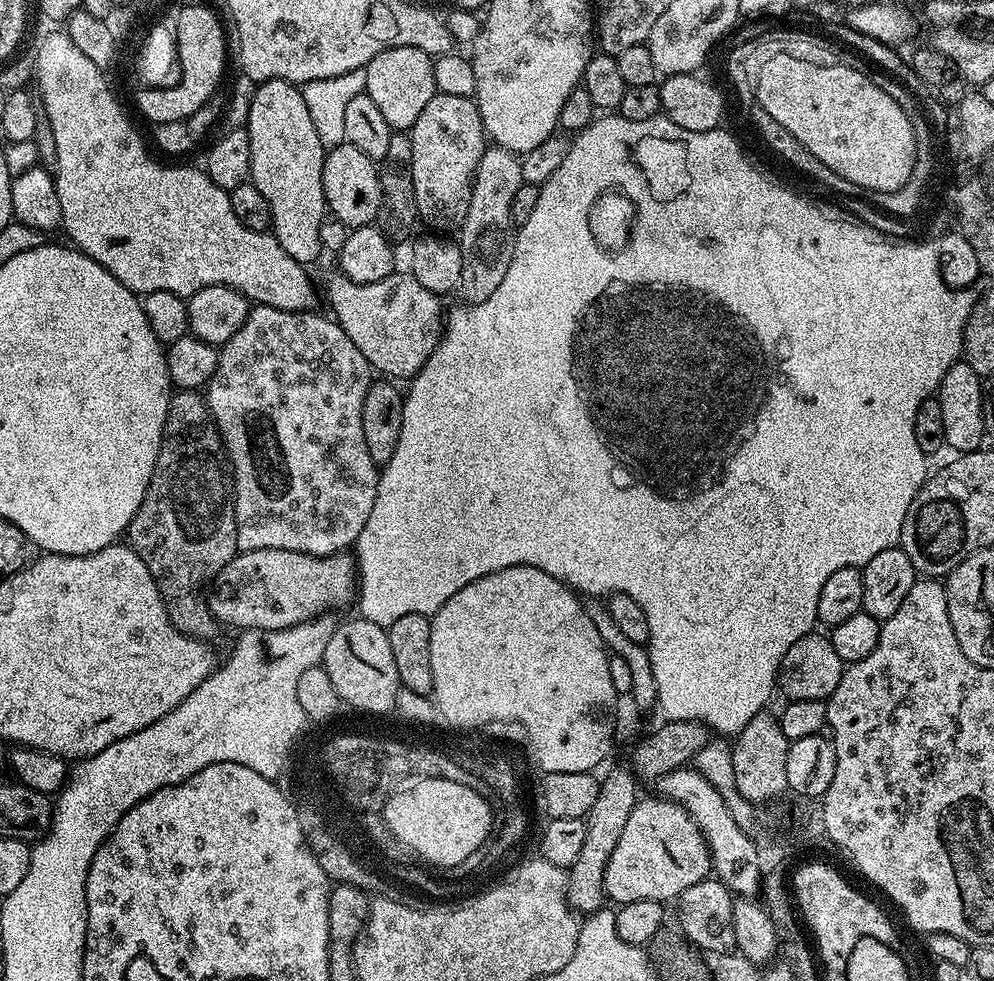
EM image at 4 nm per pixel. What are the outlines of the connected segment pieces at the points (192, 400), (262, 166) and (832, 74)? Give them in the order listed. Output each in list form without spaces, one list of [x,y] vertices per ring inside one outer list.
[[[196,390],[173,391],[172,401],[168,407],[166,426],[164,427],[164,437],[160,443],[158,462],[154,466],[154,474],[150,478],[150,486],[142,498],[142,506],[138,506],[138,514],[134,514],[134,518],[128,523],[126,540],[138,554],[138,558],[142,558],[142,562],[146,562],[146,566],[150,570],[150,574],[154,578],[154,582],[158,586],[158,590],[164,599],[164,605],[168,611],[168,621],[170,621],[170,623],[172,623],[180,632],[187,632],[188,635],[195,636],[196,639],[205,642],[215,641],[216,628],[218,629],[218,621],[216,617],[212,615],[212,611],[208,608],[206,581],[213,574],[223,570],[224,567],[238,555],[238,549],[236,547],[236,509],[234,507],[233,497],[230,495],[230,480],[226,475],[225,468],[226,453],[224,451],[224,444],[220,441],[220,432],[216,429],[216,423],[212,421],[207,399]]]
[[[266,80],[256,84],[256,93],[250,102],[248,122],[250,138],[250,182],[266,198],[272,215],[271,233],[278,238],[282,250],[294,258],[294,262],[312,266],[322,256],[318,229],[322,227],[322,218],[326,214],[322,170],[326,149],[314,130],[314,121],[310,118],[310,109],[306,107],[306,98],[297,85],[285,80]]]
[[[778,53],[760,68],[755,103],[778,126],[790,130],[822,166],[857,189],[896,192],[906,186],[916,165],[916,135],[902,106],[879,88],[871,75],[860,71],[859,67],[822,66]]]

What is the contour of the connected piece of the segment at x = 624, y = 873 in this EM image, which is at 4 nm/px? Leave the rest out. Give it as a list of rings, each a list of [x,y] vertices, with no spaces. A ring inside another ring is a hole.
[[[637,799],[618,837],[618,846],[614,846],[614,854],[606,864],[604,895],[613,905],[639,900],[675,901],[682,890],[709,879],[713,871],[708,843],[692,815],[675,800],[655,799]]]

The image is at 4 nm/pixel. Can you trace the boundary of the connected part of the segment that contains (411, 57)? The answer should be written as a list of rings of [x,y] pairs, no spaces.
[[[398,46],[390,50],[382,50],[365,66],[366,86],[364,91],[378,105],[378,111],[386,117],[386,122],[394,130],[411,130],[414,122],[418,122],[418,114],[422,114],[426,102],[437,94],[434,82],[433,57],[422,50],[410,46]]]

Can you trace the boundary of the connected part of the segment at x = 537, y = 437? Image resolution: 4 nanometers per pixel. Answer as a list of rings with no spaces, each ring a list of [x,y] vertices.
[[[604,114],[593,119],[591,124],[587,124],[582,131],[571,137],[562,166],[558,166],[558,170],[550,174],[545,184],[539,185],[538,202],[535,203],[530,218],[519,225],[512,247],[510,270],[508,276],[502,278],[500,291],[490,294],[490,298],[486,298],[486,302],[481,304],[460,302],[457,308],[449,307],[444,330],[434,354],[430,354],[424,369],[411,377],[409,384],[412,385],[403,393],[402,430],[399,431],[398,444],[390,460],[379,469],[374,510],[370,510],[370,518],[366,518],[362,534],[358,534],[354,545],[354,559],[358,573],[359,615],[363,619],[377,622],[391,622],[406,614],[422,614],[431,618],[442,605],[450,602],[450,598],[454,598],[454,594],[458,594],[458,590],[462,590],[462,586],[470,586],[470,582],[486,574],[523,564],[546,570],[546,574],[558,578],[573,592],[588,598],[607,598],[612,593],[629,595],[642,606],[649,623],[646,647],[656,683],[658,712],[664,715],[663,719],[668,722],[693,720],[706,725],[721,737],[732,738],[746,726],[746,722],[750,722],[750,718],[769,707],[768,699],[771,698],[772,691],[777,691],[776,675],[786,650],[790,650],[790,646],[794,646],[798,638],[808,635],[817,627],[818,594],[822,594],[826,578],[830,578],[834,570],[860,568],[868,564],[874,554],[882,554],[882,550],[899,545],[906,514],[918,490],[930,475],[929,457],[918,446],[918,438],[914,438],[914,418],[918,414],[918,406],[937,395],[946,370],[950,370],[950,366],[961,359],[964,351],[964,327],[970,310],[976,304],[977,293],[969,287],[953,288],[946,294],[936,281],[936,264],[928,248],[921,242],[895,244],[880,232],[869,236],[869,227],[846,230],[843,219],[831,220],[810,201],[795,196],[790,189],[783,188],[780,184],[771,184],[748,161],[739,142],[724,131],[723,127],[705,132],[682,130],[682,126],[674,126],[674,122],[670,122],[663,114],[646,118],[646,122],[630,122],[630,118],[622,118],[618,114]]]

